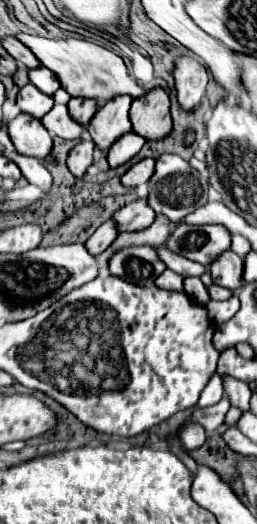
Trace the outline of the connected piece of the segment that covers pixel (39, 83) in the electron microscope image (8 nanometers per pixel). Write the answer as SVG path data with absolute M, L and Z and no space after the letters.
M44 66L34 68L34 70L28 70L28 78L30 78L30 82L32 82L40 92L44 92L44 94L48 94L48 96L52 96L52 94L60 88L58 78L54 76L54 72L50 72L50 70L44 68Z

